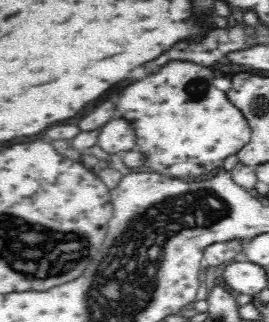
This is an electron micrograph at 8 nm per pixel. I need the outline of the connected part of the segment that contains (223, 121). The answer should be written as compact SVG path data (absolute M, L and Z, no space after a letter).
M171 60L159 72L149 74L123 92L113 118L127 118L133 124L137 134L135 148L147 156L148 170L173 178L184 178L185 181L191 180L191 176L195 178L223 166L223 160L229 154L237 154L239 148L247 144L251 138L251 128L245 116L227 94L213 84L213 80L215 74L207 66L199 66L189 60Z

